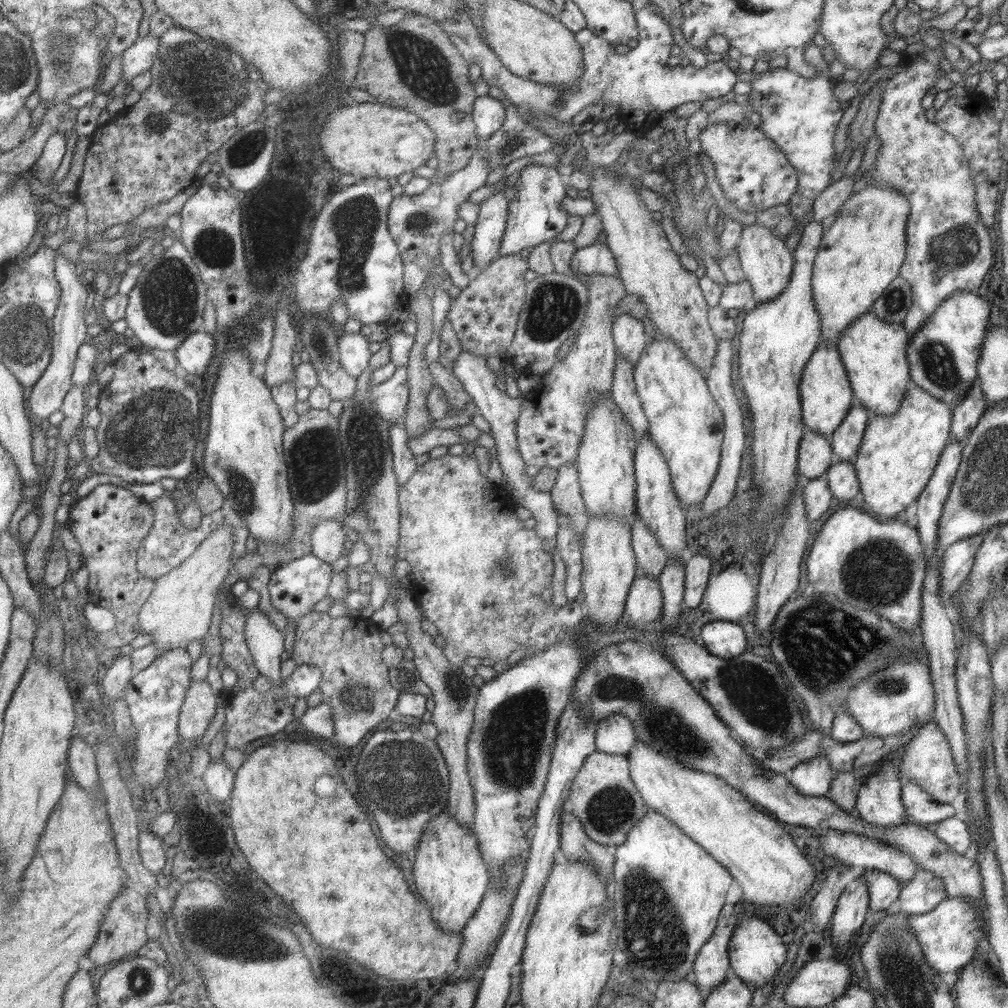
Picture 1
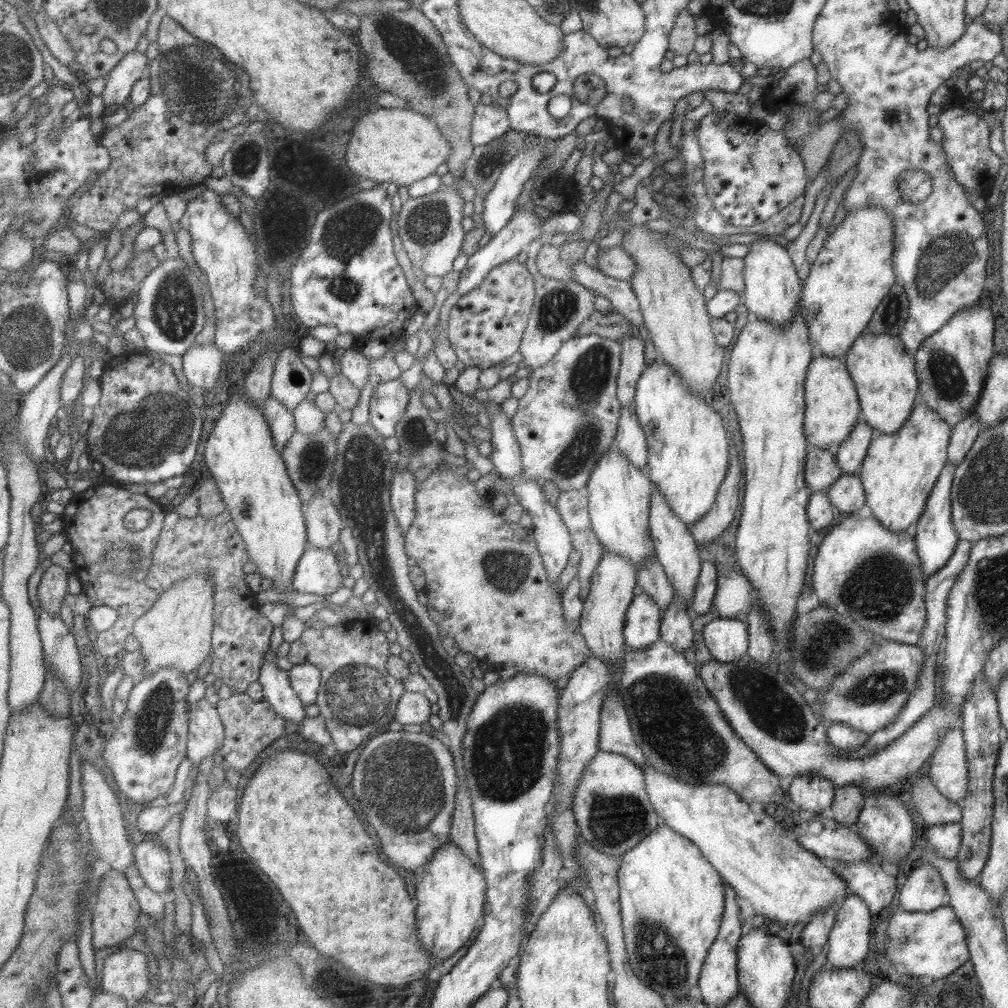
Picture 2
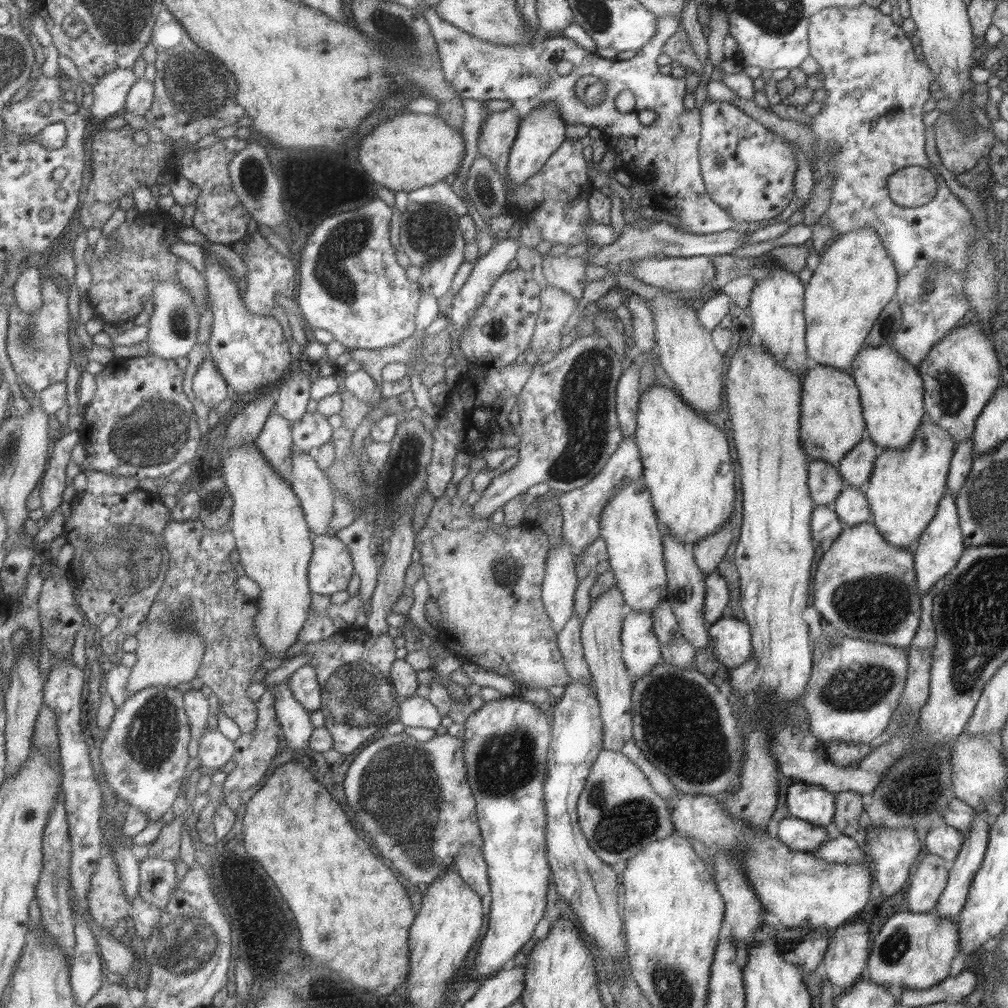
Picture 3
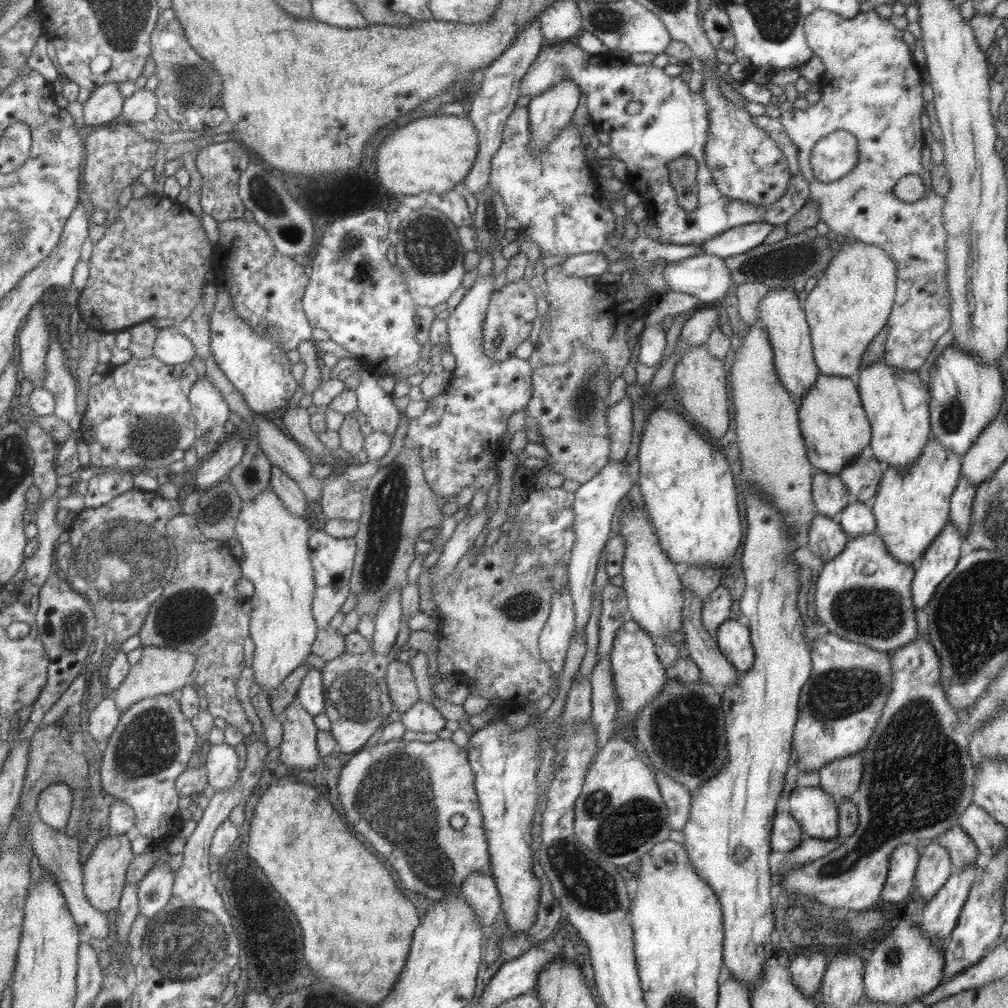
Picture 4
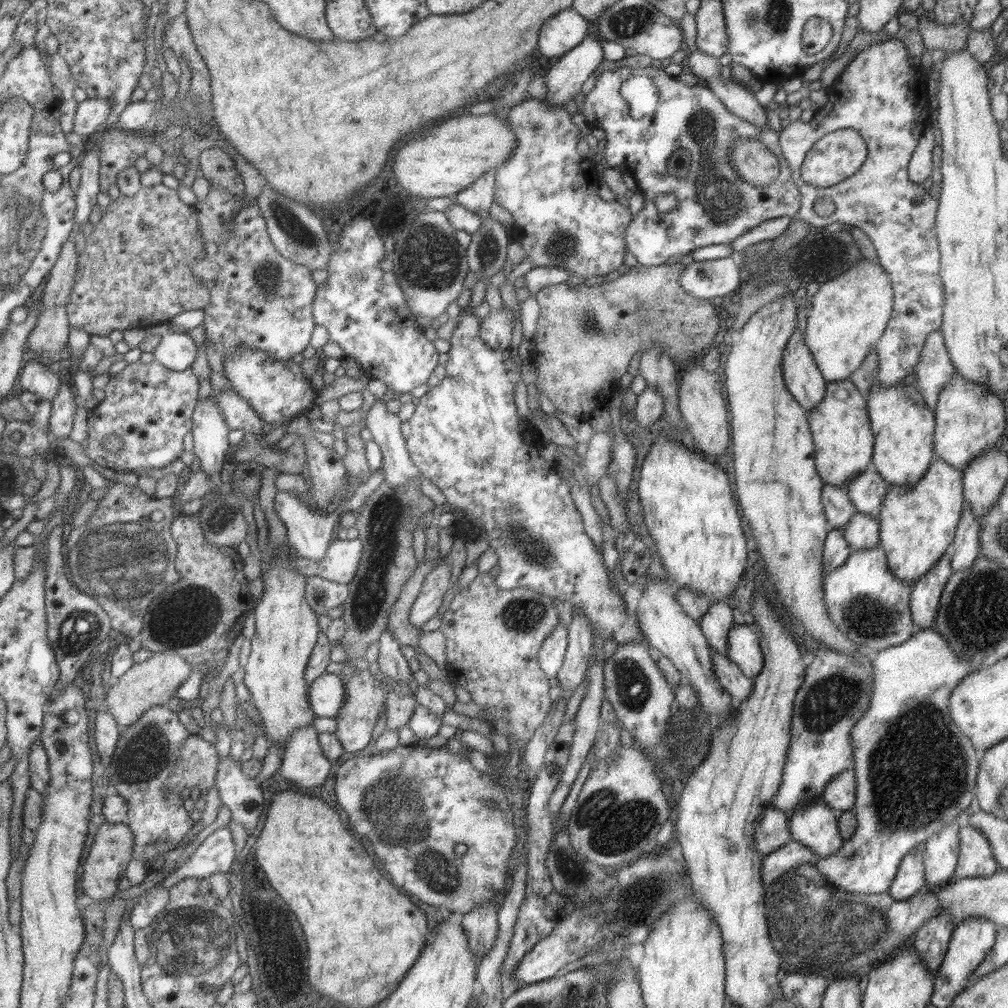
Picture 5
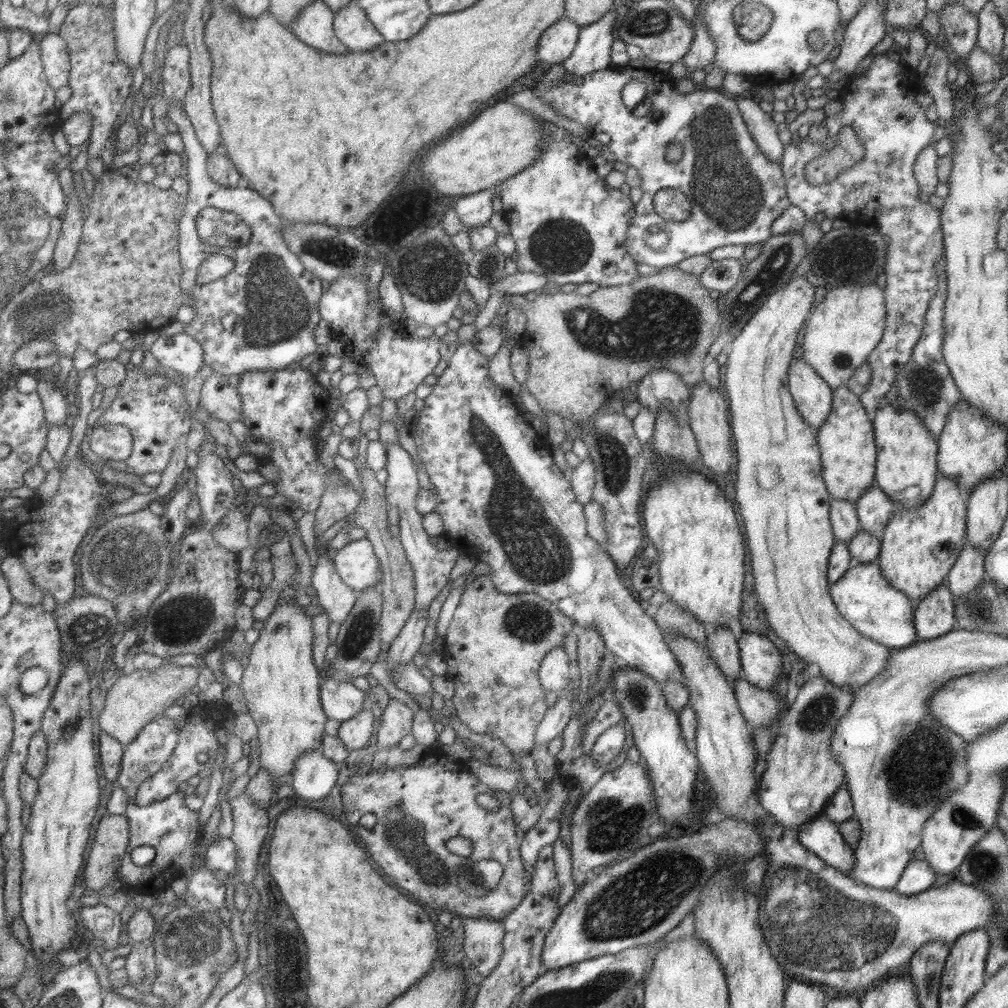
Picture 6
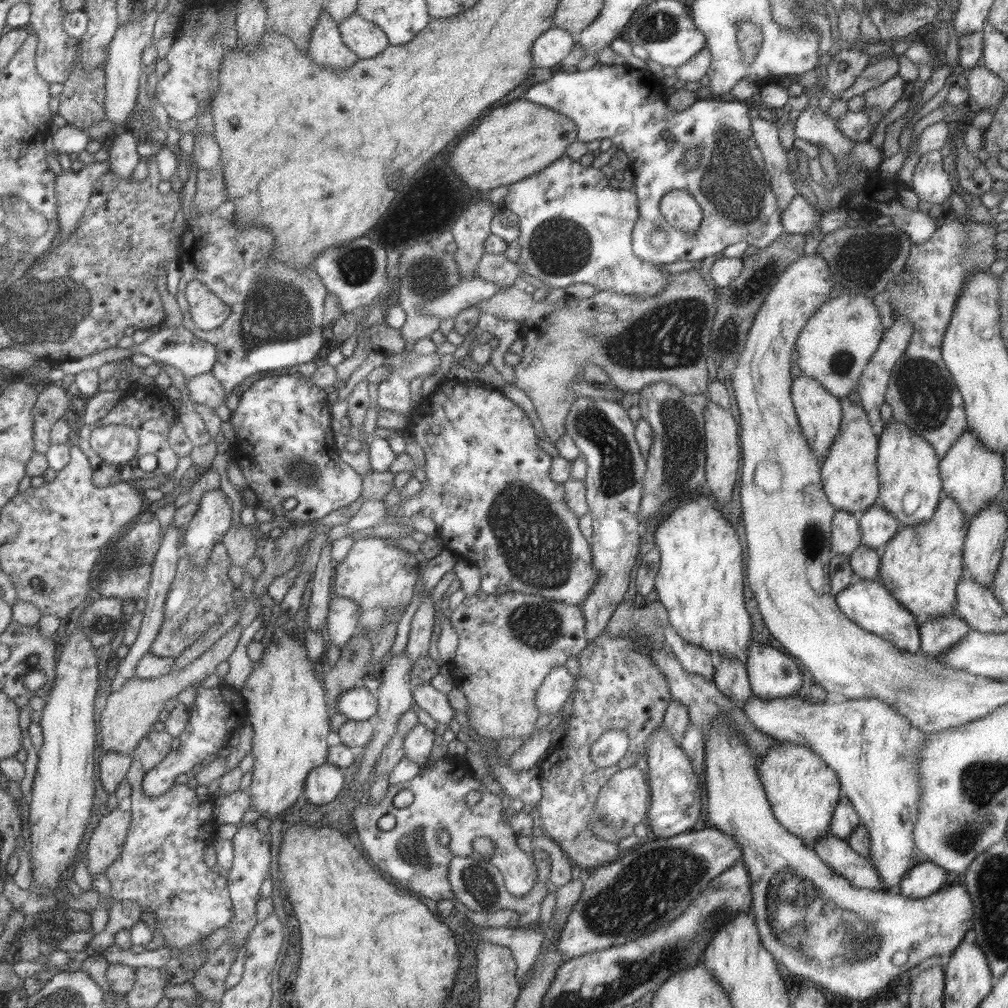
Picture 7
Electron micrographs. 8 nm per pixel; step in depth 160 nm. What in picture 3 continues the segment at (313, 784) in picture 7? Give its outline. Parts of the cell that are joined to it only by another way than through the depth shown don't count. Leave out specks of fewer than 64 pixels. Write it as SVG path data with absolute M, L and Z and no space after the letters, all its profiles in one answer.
M286 683L269 687L273 697L273 708L280 724L280 732L289 750L307 750L308 738L314 729L309 721L309 711L305 710L292 695Z

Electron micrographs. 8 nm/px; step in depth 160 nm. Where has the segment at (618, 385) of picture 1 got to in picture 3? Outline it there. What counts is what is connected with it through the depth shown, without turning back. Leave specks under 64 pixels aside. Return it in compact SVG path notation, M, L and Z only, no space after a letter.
M634 436L622 438L611 456L607 459L602 471L593 480L579 488L558 495L558 505L562 512L562 536L569 543L572 557L580 555L582 548L599 537L598 516L603 505L612 494L627 481L634 481L642 476L642 462L639 449L635 445Z

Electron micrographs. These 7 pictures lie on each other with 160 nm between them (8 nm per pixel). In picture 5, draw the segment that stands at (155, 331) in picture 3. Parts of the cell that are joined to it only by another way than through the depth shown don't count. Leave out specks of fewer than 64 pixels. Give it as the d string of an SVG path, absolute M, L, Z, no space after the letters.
M167 332L160 337L153 357L165 369L181 372L190 368L197 356L197 346L187 333Z

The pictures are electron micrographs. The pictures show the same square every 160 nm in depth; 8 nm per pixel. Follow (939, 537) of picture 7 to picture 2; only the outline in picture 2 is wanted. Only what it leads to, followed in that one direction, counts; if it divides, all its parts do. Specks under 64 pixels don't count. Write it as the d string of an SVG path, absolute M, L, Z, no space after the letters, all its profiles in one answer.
M917 399L898 429L893 434L875 433L857 474L842 472L826 488L835 511L858 514L866 504L881 526L895 532L905 531L919 518L929 491L948 460L946 448L951 428L939 414Z

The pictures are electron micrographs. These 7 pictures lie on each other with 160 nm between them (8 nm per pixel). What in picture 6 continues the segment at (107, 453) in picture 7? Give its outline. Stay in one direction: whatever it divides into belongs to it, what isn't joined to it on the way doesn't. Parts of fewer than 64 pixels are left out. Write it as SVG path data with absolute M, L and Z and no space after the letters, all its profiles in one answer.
M117 424L94 426L86 439L89 449L107 461L125 460L133 452L133 436L126 426Z

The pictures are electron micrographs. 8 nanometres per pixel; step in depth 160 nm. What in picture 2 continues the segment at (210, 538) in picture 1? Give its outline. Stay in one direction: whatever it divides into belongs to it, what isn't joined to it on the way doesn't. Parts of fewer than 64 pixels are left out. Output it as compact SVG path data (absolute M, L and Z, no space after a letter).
M195 573L184 579L161 591L149 610L134 622L131 635L138 640L138 650L145 660L145 668L139 677L165 667L175 667L185 675L197 669L211 650L214 600L210 578Z

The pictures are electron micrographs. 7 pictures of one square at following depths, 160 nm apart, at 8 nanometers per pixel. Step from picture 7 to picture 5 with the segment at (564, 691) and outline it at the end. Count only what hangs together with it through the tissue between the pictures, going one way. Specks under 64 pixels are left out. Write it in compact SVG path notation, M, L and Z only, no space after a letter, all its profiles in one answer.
M561 621L543 639L538 650L538 665L547 678L555 677L562 665L567 646L567 629Z

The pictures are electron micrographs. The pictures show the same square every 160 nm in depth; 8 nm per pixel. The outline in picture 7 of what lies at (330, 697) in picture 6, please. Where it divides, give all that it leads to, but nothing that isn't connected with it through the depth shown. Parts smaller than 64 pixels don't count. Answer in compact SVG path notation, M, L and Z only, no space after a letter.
M361 684L341 692L335 701L334 712L342 714L347 720L374 720L378 700L374 692Z

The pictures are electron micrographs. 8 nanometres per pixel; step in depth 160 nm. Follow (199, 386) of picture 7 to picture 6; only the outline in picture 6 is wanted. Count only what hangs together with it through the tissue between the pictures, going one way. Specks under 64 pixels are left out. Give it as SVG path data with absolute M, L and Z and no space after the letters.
M211 374L201 385L199 402L217 421L229 424L241 418L242 402L236 388L229 385L228 376Z

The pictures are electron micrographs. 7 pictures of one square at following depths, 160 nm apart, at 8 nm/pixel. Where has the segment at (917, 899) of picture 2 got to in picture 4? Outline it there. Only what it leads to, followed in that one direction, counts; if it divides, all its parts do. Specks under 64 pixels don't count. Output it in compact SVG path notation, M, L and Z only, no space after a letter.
M936 840L923 850L914 870L914 887L927 902L951 875L951 863L948 852L939 847Z

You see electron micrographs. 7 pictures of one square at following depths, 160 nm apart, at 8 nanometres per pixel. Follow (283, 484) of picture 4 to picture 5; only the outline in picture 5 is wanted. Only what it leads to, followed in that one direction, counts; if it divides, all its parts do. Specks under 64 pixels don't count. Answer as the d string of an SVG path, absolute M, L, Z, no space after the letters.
M277 491L274 511L284 524L287 542L299 556L318 561L333 539L336 516L309 510L305 500L287 491Z

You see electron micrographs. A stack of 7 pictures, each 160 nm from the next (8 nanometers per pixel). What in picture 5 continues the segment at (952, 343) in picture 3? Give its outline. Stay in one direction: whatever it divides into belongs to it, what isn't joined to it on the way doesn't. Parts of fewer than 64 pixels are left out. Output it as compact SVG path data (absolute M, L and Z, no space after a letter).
M953 373L950 381L938 392L933 410L935 458L962 470L968 462L984 453L984 450L994 447L994 444L1000 441L1005 426L1002 401L1001 397L986 386L967 380L959 373Z

